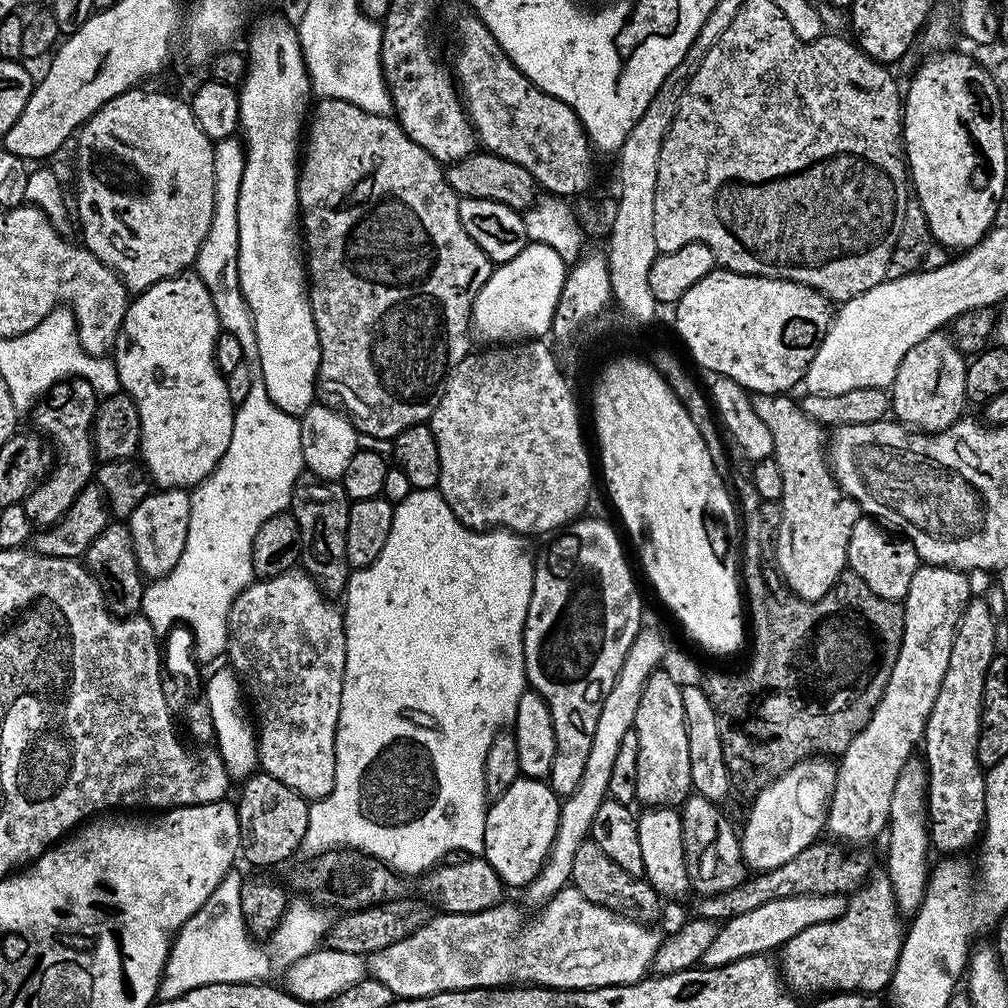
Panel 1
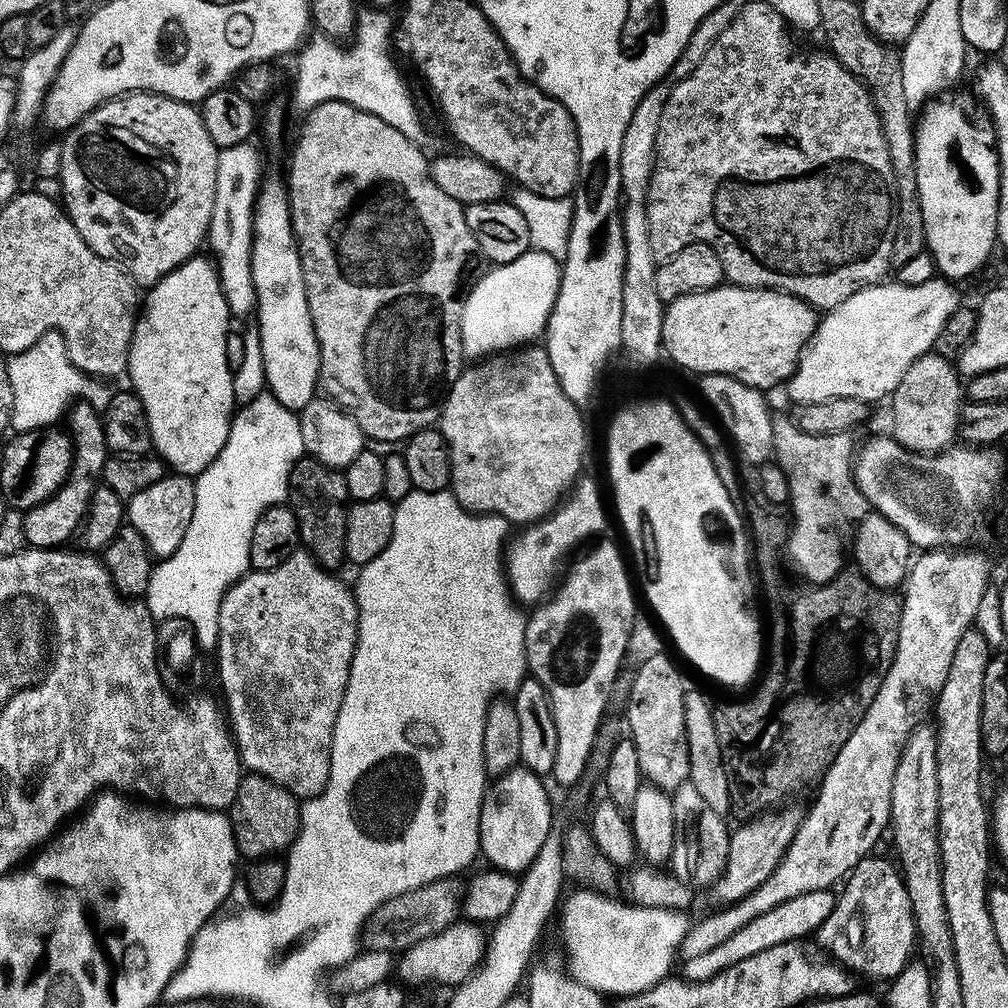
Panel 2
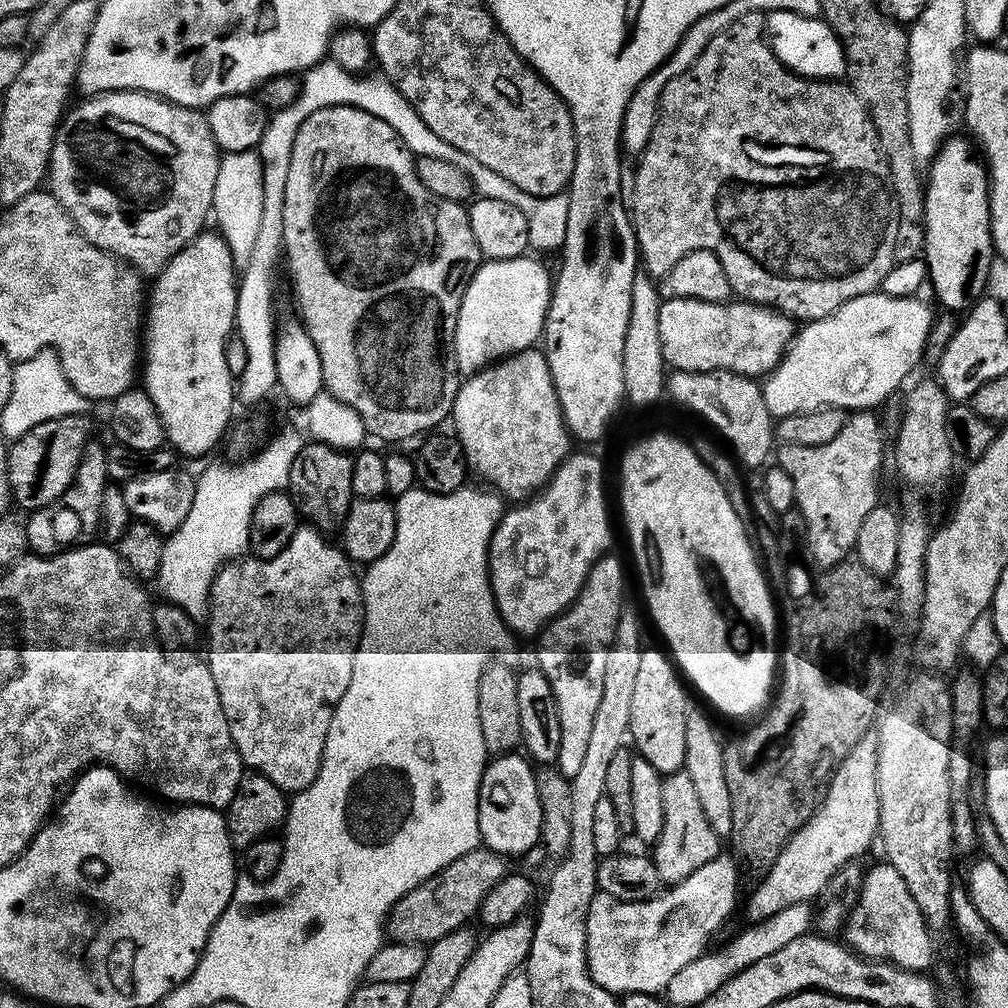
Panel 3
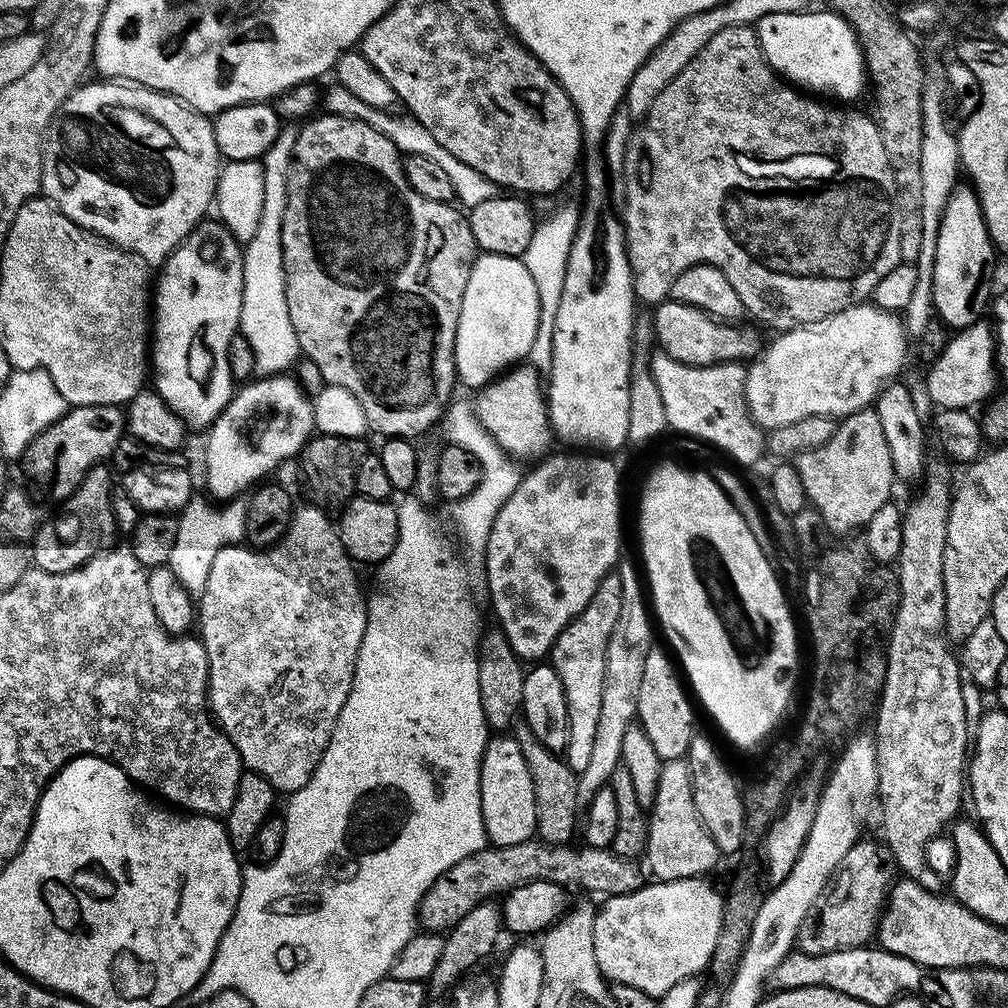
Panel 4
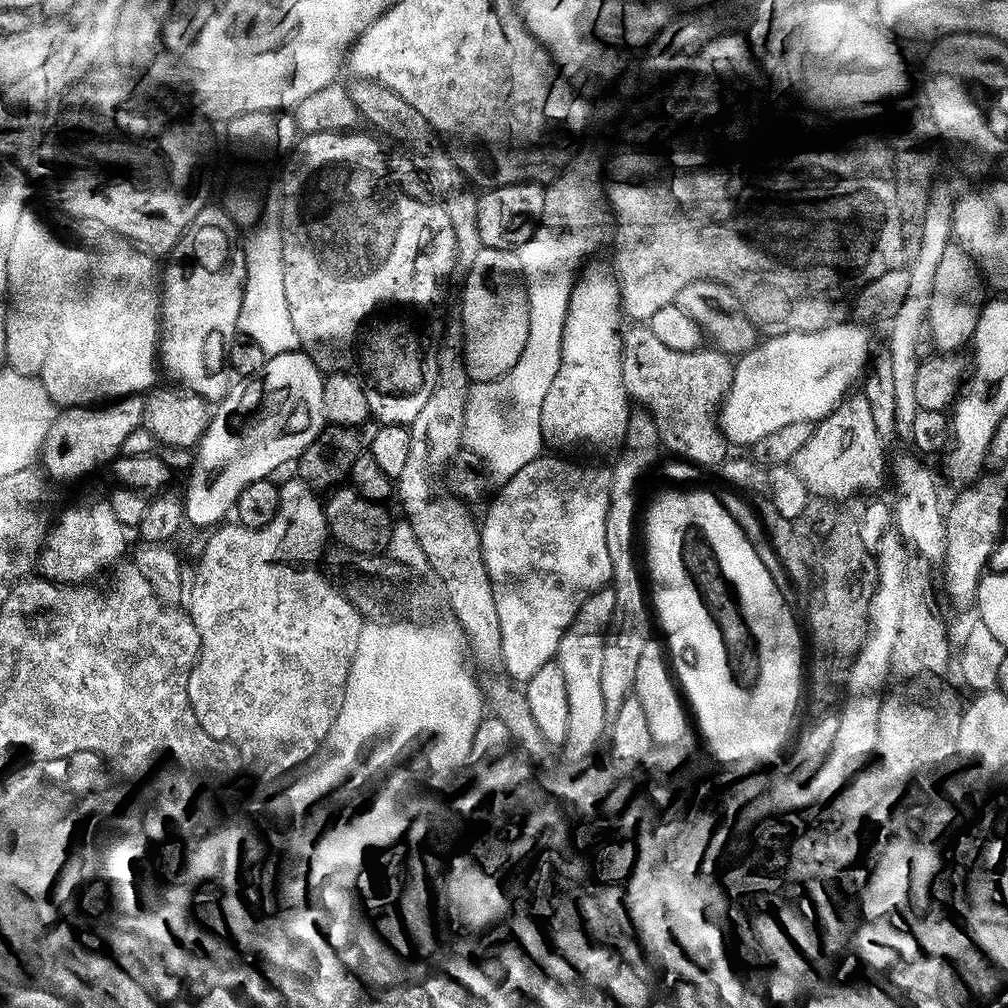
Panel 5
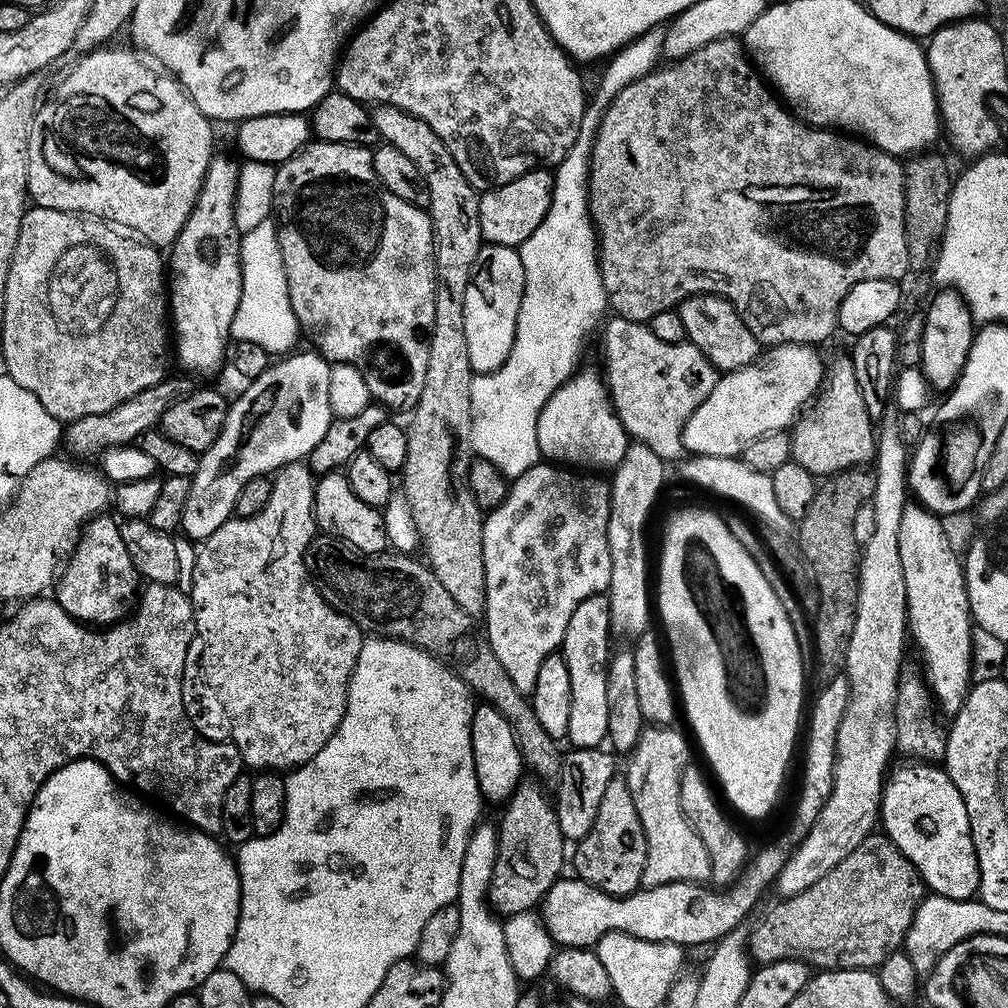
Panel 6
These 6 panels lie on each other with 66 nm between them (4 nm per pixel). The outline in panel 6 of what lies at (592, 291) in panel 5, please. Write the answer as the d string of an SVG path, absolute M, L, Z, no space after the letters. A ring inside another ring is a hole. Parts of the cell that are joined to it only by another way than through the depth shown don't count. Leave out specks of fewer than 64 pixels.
M577 371L546 402L546 406L538 416L536 427L538 450L545 461L555 462L560 466L575 466L580 470L600 470L596 468L616 469L623 460L623 455L630 443L628 431L622 426L618 414L614 410L612 400L608 396L608 386L601 373Z

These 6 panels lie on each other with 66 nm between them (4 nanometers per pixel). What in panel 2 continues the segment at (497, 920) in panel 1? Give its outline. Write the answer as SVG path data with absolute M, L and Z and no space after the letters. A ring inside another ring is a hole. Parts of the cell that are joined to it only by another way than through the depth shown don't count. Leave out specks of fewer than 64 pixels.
M580 891L584 892L574 893L562 904L569 975L605 997L619 998L645 992L671 973L672 955L677 955L690 927L687 911L637 908L623 899L612 900L616 898L603 892ZM457 922L446 930L418 942L407 948L398 960L398 976L405 985L408 984L452 984L459 986L472 977L480 967L486 947L486 932L475 922Z

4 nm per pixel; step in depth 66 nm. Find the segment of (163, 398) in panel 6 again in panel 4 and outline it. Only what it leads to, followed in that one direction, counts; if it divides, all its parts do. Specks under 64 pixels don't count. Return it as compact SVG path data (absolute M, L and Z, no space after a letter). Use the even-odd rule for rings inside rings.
M77 404L69 407L63 416L59 416L46 430L42 430L30 442L24 451L24 476L44 496L49 496L55 502L63 502L78 490L80 483L95 464L111 457L118 442L126 435L126 412L118 404Z

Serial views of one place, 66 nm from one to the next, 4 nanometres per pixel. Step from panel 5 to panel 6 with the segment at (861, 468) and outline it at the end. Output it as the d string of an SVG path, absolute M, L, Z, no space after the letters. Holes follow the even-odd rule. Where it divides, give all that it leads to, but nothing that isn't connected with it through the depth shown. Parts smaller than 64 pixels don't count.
M847 355L838 357L833 364L830 364L826 383L819 395L815 397L811 408L813 413L805 411L791 425L791 459L806 466L806 470L810 470L812 475L817 478L827 478L836 475L837 472L844 472L848 468L867 465L873 459L876 451L877 433L874 431L874 422L866 410L866 402L862 402L862 390L858 390L858 378L854 378L854 366Z

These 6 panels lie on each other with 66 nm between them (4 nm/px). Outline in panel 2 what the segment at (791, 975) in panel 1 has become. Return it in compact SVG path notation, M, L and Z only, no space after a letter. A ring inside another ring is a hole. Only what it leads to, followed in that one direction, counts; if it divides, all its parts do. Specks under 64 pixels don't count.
M869 854L850 872L845 888L837 895L834 910L814 932L827 955L859 977L891 981L911 961L918 944L916 920L899 867Z

